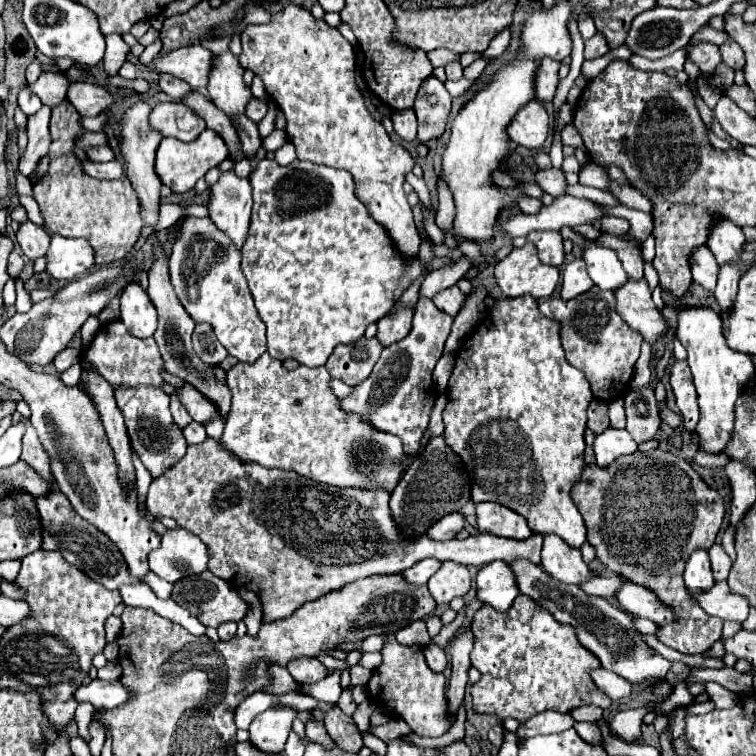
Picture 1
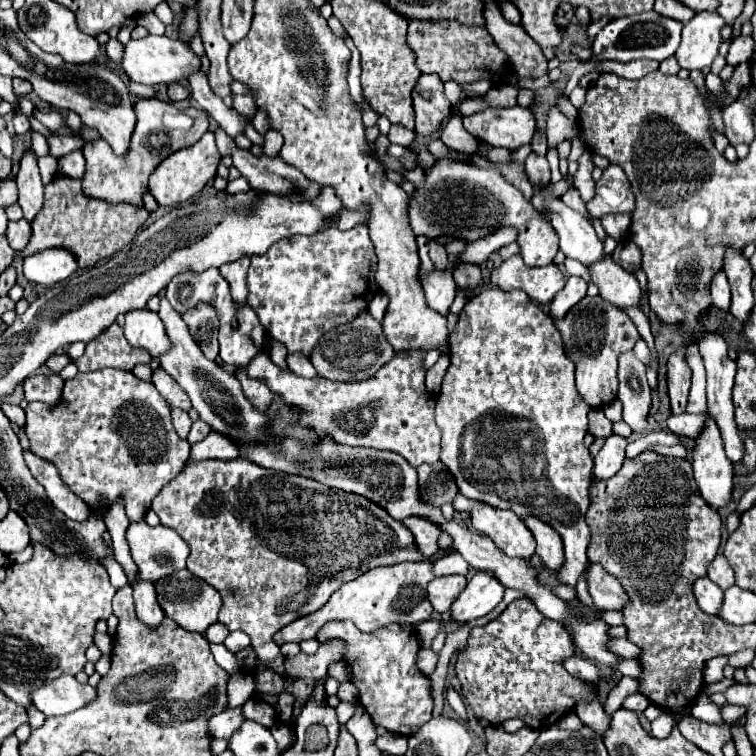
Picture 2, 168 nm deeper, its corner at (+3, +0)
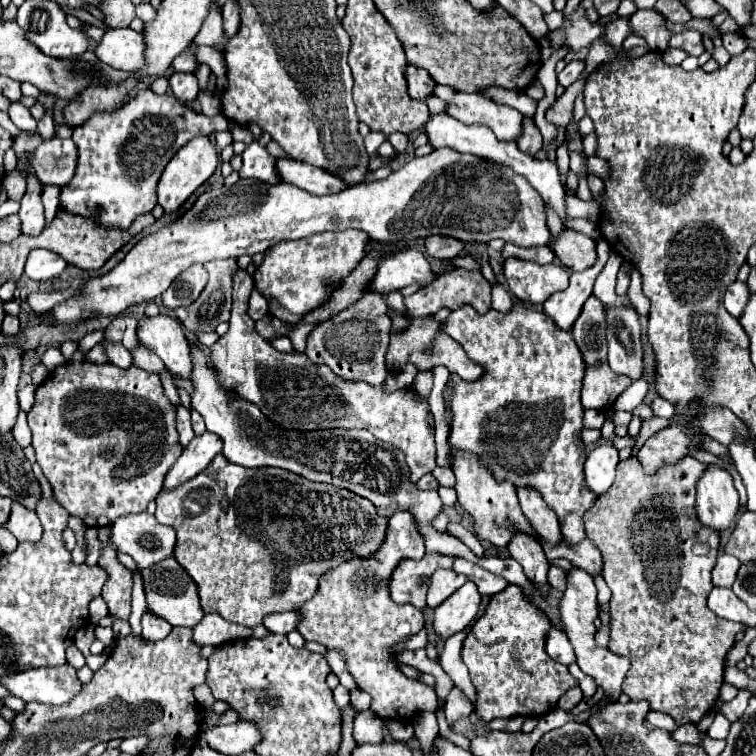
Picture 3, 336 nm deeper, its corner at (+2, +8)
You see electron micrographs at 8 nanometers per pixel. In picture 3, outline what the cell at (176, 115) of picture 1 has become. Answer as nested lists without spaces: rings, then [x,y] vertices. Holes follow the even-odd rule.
[[[141,89],[117,111],[95,113],[85,125],[73,129],[79,161],[75,177],[61,189],[59,207],[85,217],[95,215],[97,221],[109,229],[127,229],[135,217],[155,207],[155,185],[171,157],[189,139],[225,129],[227,119],[223,115],[205,117],[171,95]]]

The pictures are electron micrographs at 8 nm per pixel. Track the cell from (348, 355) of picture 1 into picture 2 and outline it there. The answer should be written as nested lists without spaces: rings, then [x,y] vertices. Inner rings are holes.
[[[364,309],[356,321],[324,333],[324,337],[316,343],[316,349],[312,349],[310,363],[320,377],[328,377],[332,381],[364,381],[384,367],[392,357],[394,349],[382,333],[382,323],[376,321],[368,309]]]

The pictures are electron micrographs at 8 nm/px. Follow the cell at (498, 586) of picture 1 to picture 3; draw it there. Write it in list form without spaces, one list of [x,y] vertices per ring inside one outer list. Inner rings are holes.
[[[467,581],[435,609],[435,617],[433,617],[435,633],[447,639],[463,631],[469,623],[475,621],[479,605],[481,605],[481,593],[473,581]]]

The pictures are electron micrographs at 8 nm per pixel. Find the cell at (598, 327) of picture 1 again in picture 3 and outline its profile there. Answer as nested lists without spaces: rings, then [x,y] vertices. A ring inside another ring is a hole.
[[[591,295],[577,321],[571,327],[571,335],[585,359],[585,377],[583,377],[583,387],[581,387],[581,403],[585,409],[599,409],[599,411],[609,411],[615,403],[615,399],[631,385],[631,381],[625,381],[625,377],[613,373],[607,365],[607,307],[603,305],[601,299]]]

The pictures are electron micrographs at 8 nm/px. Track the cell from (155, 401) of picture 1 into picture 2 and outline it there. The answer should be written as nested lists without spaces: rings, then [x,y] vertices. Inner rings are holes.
[[[102,369],[102,371],[92,371],[92,373],[78,373],[74,379],[66,381],[64,383],[64,389],[62,389],[62,399],[60,403],[56,405],[44,405],[44,403],[38,403],[38,401],[32,401],[28,403],[28,407],[24,409],[26,411],[26,435],[30,439],[30,451],[34,455],[38,455],[40,459],[44,461],[50,461],[52,465],[56,465],[58,473],[60,473],[60,479],[70,487],[70,491],[74,495],[78,495],[88,507],[92,509],[98,509],[100,505],[110,505],[112,501],[116,499],[122,499],[124,501],[124,511],[128,513],[128,519],[132,523],[136,521],[142,521],[146,517],[146,511],[150,509],[150,503],[152,499],[160,493],[160,489],[170,483],[186,465],[186,459],[190,455],[190,443],[180,439],[172,427],[172,421],[170,421],[170,407],[166,405],[164,397],[158,393],[158,389],[150,383],[150,381],[142,381],[138,377],[134,377],[130,371],[120,371],[120,369]]]

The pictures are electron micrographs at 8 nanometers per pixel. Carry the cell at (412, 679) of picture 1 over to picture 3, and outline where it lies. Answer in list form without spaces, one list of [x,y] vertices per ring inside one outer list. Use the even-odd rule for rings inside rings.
[[[399,511],[389,519],[389,533],[377,557],[369,561],[351,561],[349,565],[329,569],[329,573],[321,577],[317,597],[313,597],[313,601],[301,609],[305,621],[301,621],[301,629],[297,631],[307,641],[323,643],[327,649],[337,649],[345,655],[349,673],[355,677],[357,687],[371,695],[371,711],[381,719],[411,721],[417,713],[435,711],[439,705],[433,687],[403,675],[397,669],[397,657],[393,655],[393,647],[421,631],[425,621],[423,613],[413,605],[393,605],[393,601],[389,601],[389,573],[403,557],[421,559],[423,555],[425,541],[413,515]]]

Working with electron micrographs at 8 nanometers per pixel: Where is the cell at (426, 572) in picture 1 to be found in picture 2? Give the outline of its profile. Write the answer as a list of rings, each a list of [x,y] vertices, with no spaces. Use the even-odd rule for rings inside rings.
[[[452,553],[444,559],[438,559],[434,563],[434,575],[442,577],[442,575],[468,575],[468,563],[464,561],[464,557],[460,557],[460,553]]]

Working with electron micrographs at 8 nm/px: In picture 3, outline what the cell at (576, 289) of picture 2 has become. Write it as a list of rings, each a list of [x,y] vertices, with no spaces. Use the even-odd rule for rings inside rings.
[[[601,239],[597,242],[596,251],[597,254],[600,254],[600,261],[597,261],[597,265],[593,265],[591,269],[581,271],[581,273],[571,273],[569,287],[565,291],[553,293],[543,303],[543,311],[561,329],[567,329],[569,331],[571,325],[573,325],[573,321],[579,317],[579,311],[581,311],[583,303],[593,293],[593,283],[595,283],[597,275],[601,273],[603,265],[607,263],[611,252],[611,245],[606,240]]]

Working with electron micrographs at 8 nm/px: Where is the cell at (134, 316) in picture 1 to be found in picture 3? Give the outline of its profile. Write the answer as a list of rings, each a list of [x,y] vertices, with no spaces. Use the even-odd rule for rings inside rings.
[[[167,315],[141,317],[137,321],[137,339],[143,347],[161,357],[171,375],[189,377],[189,343],[177,319]]]

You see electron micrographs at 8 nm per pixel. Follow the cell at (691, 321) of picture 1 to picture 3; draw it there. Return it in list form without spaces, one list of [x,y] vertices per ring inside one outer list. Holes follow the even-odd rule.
[[[707,465],[697,481],[697,515],[701,523],[723,531],[735,523],[739,495],[731,473],[721,465]]]

